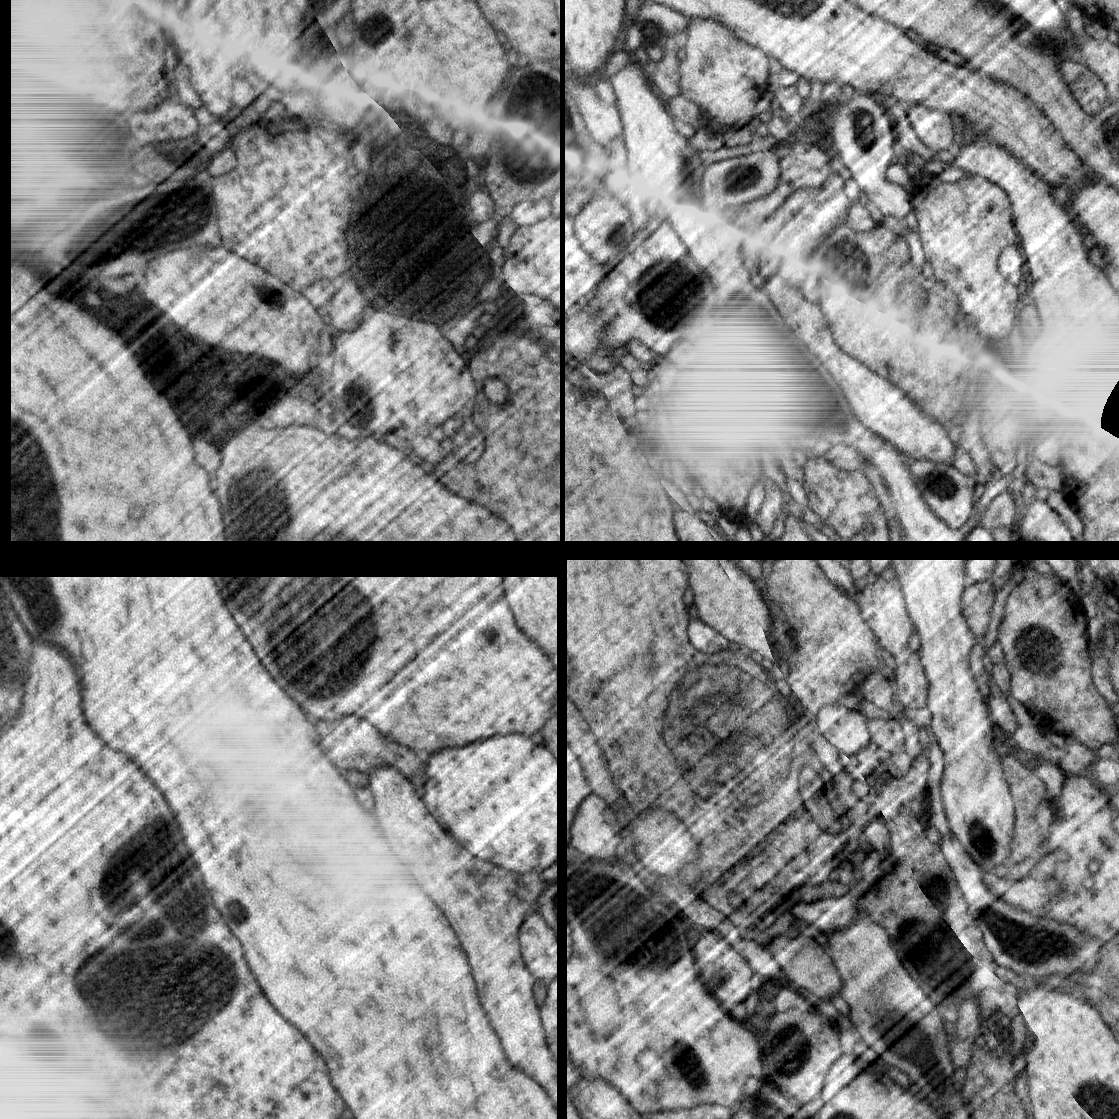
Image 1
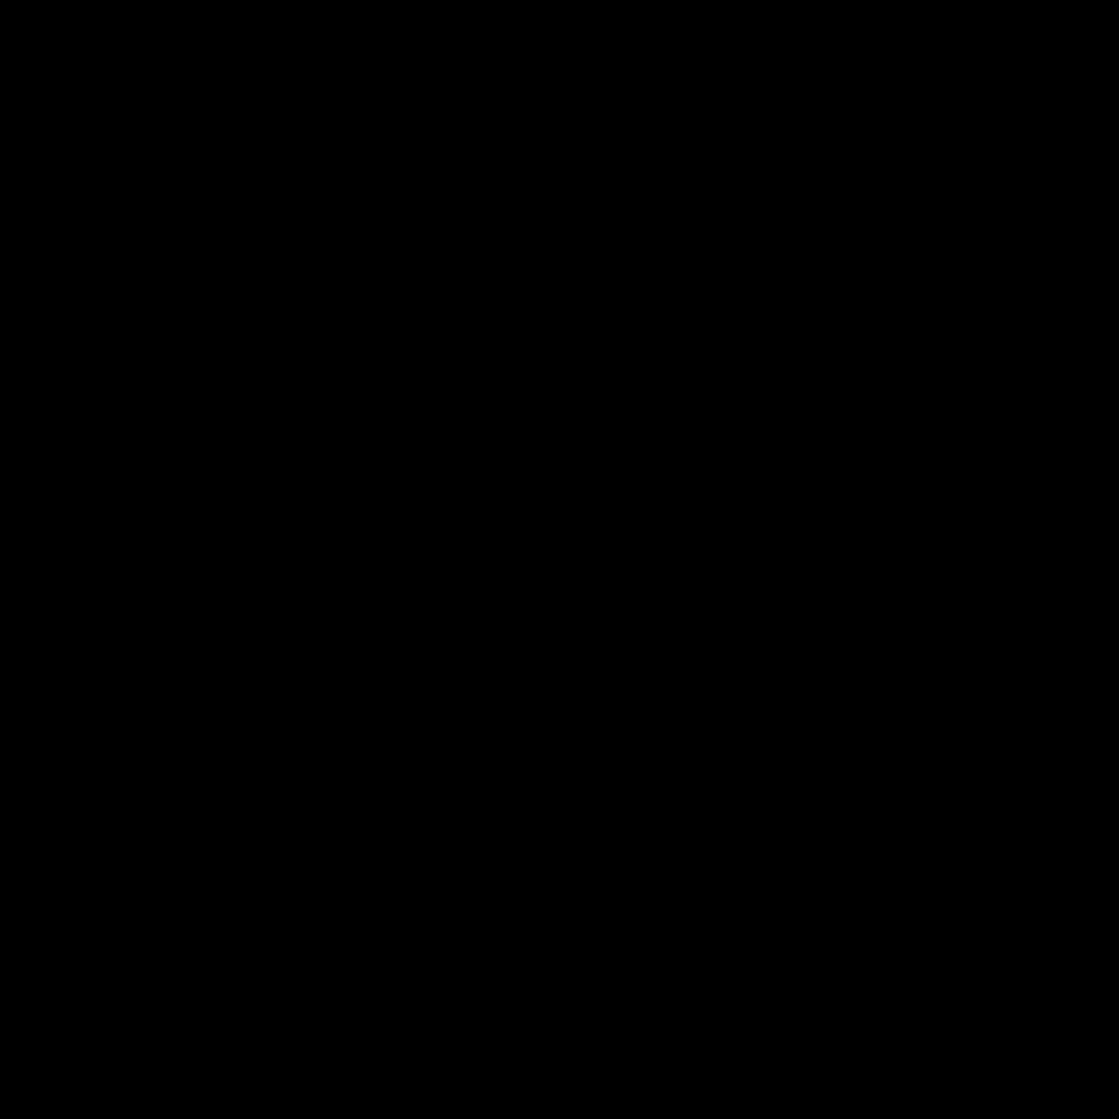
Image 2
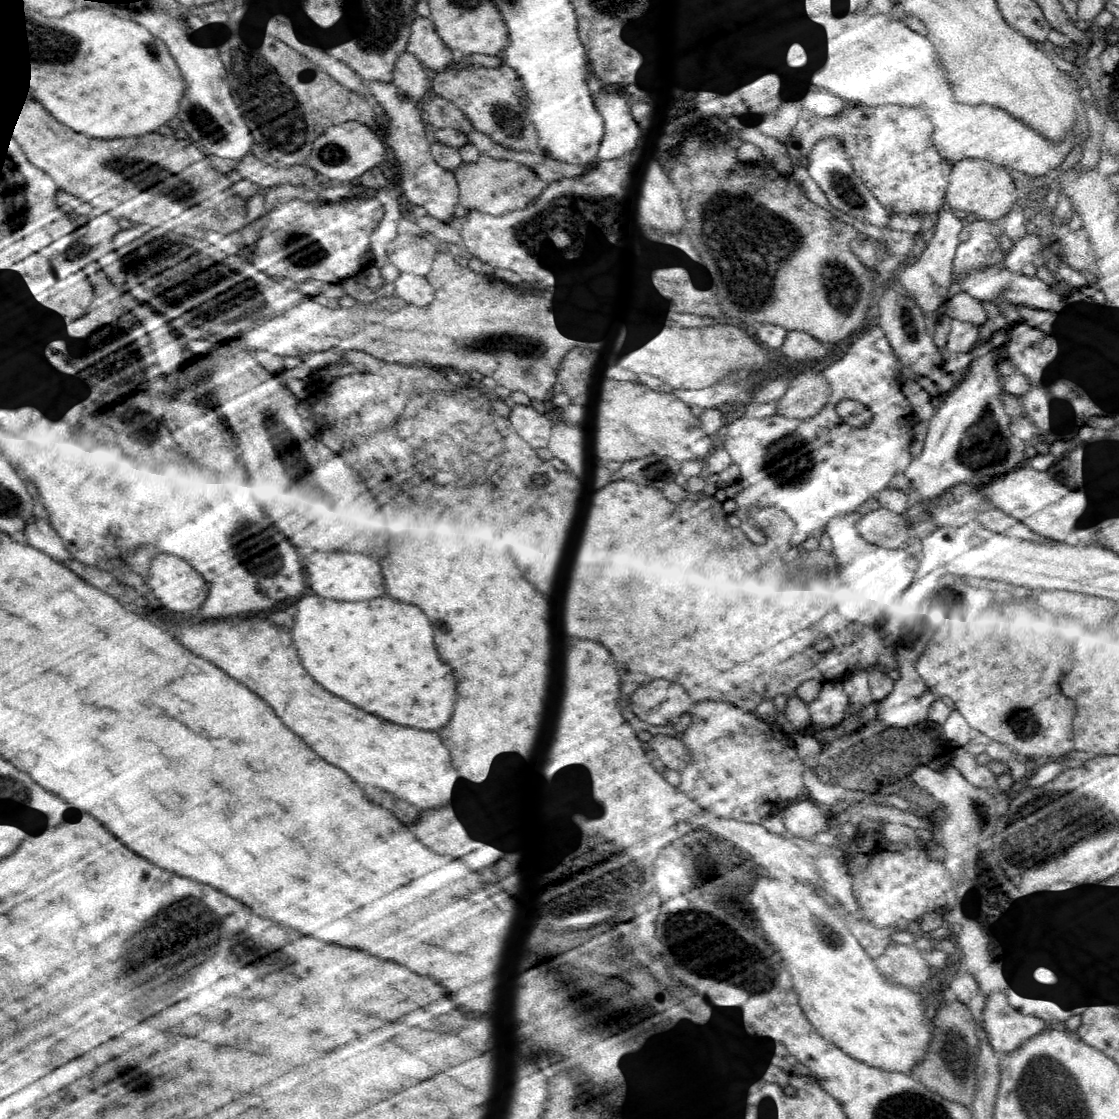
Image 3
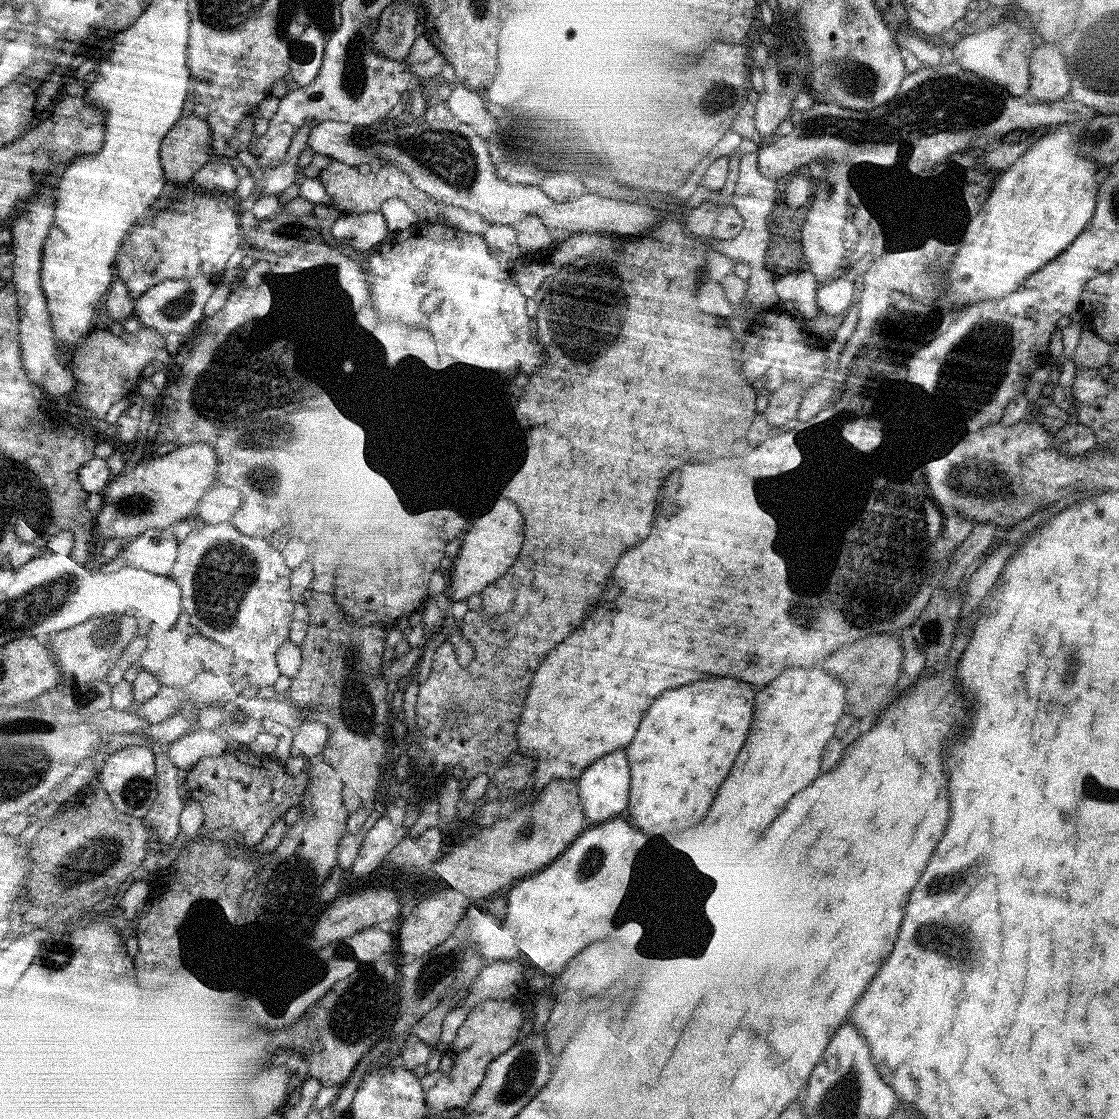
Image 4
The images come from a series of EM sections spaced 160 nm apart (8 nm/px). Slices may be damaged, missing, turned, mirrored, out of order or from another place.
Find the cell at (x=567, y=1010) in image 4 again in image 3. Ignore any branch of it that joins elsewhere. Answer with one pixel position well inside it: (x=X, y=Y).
(x=40, y=534)

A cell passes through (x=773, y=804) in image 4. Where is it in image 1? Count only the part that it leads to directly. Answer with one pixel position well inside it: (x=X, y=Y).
(x=485, y=907)

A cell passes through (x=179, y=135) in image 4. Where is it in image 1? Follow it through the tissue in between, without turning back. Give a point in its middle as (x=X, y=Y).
(x=934, y=129)

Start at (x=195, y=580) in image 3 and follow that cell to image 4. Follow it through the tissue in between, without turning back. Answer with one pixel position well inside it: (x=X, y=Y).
(x=589, y=972)

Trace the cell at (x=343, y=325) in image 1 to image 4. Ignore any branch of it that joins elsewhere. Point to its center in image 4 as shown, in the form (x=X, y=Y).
(x=834, y=297)

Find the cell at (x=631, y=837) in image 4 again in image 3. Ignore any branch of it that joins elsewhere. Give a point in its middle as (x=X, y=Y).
(x=113, y=508)

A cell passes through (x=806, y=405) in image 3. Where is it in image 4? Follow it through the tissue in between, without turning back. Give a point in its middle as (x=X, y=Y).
(x=421, y=351)

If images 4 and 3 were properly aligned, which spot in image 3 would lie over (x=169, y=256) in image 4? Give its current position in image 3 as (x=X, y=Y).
(x=879, y=162)

